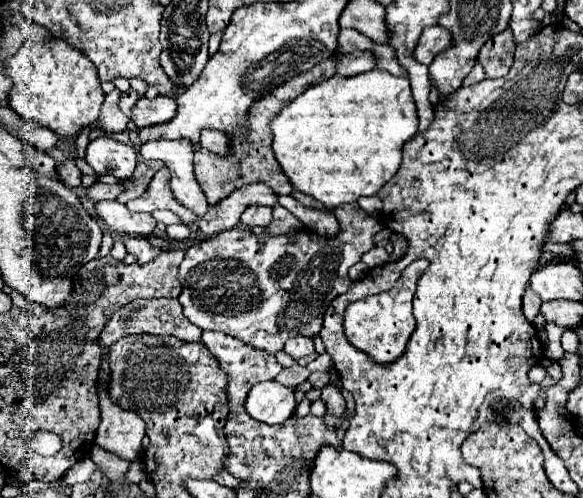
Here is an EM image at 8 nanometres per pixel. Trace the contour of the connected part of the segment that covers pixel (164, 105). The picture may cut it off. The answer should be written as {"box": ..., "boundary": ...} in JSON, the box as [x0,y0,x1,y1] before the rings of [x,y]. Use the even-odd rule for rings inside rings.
{"box":[131,94,177,128],"boundary":[[[161,94],[155,100],[141,98],[133,108],[131,120],[135,122],[137,128],[155,126],[161,122],[169,122],[175,116],[175,108],[177,106],[173,102],[173,94]]]}

